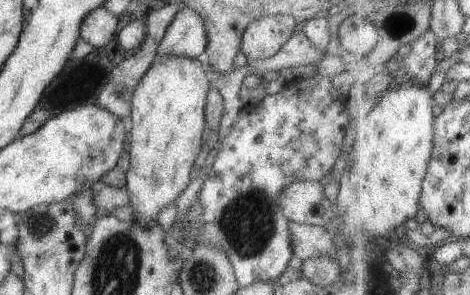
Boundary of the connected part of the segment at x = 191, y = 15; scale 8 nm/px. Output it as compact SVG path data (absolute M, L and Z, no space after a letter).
M182 6L159 44L155 58L165 56L183 56L183 58L202 59L206 50L206 36L203 20L189 6Z

